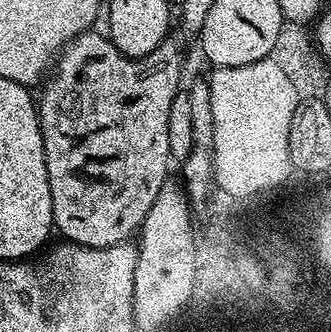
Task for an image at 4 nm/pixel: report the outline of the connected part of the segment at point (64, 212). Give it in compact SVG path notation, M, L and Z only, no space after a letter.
M88 30L81 33L76 40L70 40L59 53L54 65L51 80L51 108L39 108L39 125L43 135L45 150L45 170L49 174L49 194L53 198L54 227L60 232L64 241L79 244L82 248L108 248L118 244L126 244L138 233L145 222L145 214L157 202L157 194L163 184L168 183L167 167L173 164L169 150L169 106L173 106L173 98L181 91L179 75L183 72L183 44L174 38L160 42L157 50L147 56L126 56L113 46L113 42L102 31Z

